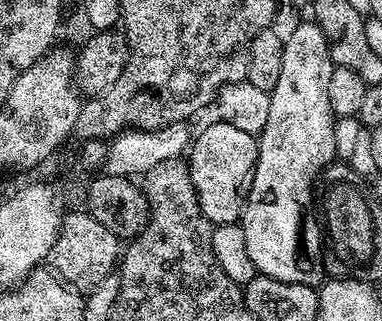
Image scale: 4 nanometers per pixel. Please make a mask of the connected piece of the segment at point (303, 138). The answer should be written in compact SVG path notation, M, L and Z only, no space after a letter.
M312 20L300 23L290 35L287 33L282 47L284 68L280 68L280 80L276 80L276 88L269 91L268 122L257 135L258 159L240 225L248 256L252 256L257 273L272 280L317 287L323 281L324 267L323 244L317 236L323 225L316 213L316 183L322 171L336 158L336 115L332 112L332 100L328 98L328 80L335 64L328 52L328 40L324 40L324 32L320 32Z

